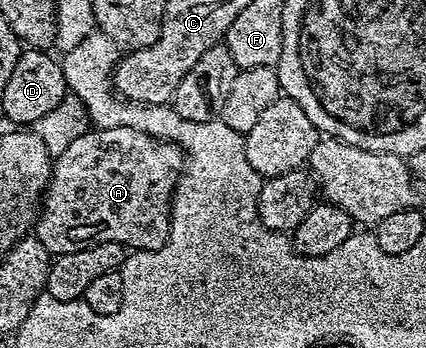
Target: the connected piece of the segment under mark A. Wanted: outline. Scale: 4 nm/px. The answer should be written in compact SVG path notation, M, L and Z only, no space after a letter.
M135 127L90 128L67 151L56 154L49 183L39 202L35 236L50 255L90 249L99 243L119 243L133 251L163 247L169 238L173 194L182 169L183 151L170 141L158 141Z

